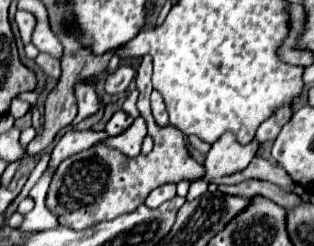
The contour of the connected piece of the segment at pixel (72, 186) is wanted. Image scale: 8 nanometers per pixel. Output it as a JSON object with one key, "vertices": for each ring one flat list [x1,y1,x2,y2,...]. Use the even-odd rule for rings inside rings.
{"vertices":[[143,56,137,69,135,84,139,91,137,108,147,122,149,136,155,142,151,154,140,154,130,158,121,154,119,150,107,148,103,144,95,144,93,148,63,160,47,192,47,208,59,218,59,224,69,226,73,230,81,230,81,228,93,226,95,222,111,220,135,210,141,202,145,202,147,194,157,186,163,186,167,182,177,184,181,178,187,178,187,180,199,178,201,174,199,164,193,164,193,158,187,154,183,132,175,130,175,126,171,124,157,126,157,122,151,116,152,74,152,57]]}

